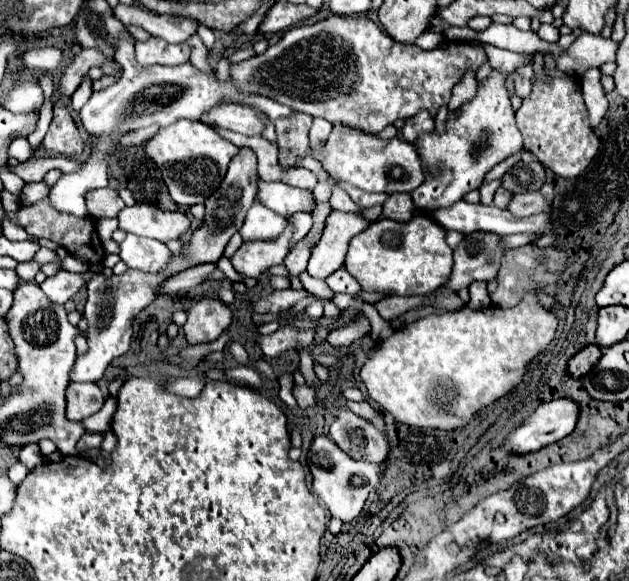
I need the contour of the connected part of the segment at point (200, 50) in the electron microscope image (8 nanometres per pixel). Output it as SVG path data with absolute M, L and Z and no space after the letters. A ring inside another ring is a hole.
M196 34L191 36L186 43L191 47L190 62L192 62L192 66L196 66L200 70L212 70L214 72L214 68L208 64L208 50L202 44L201 38Z

